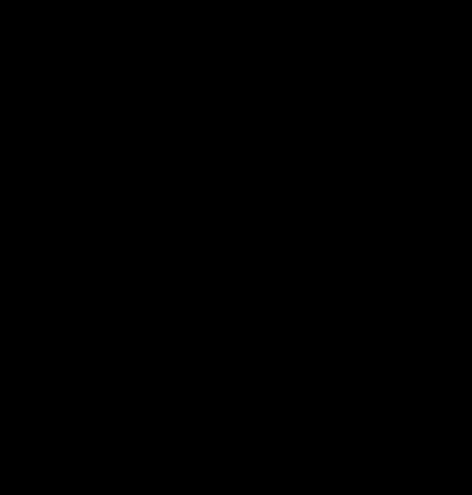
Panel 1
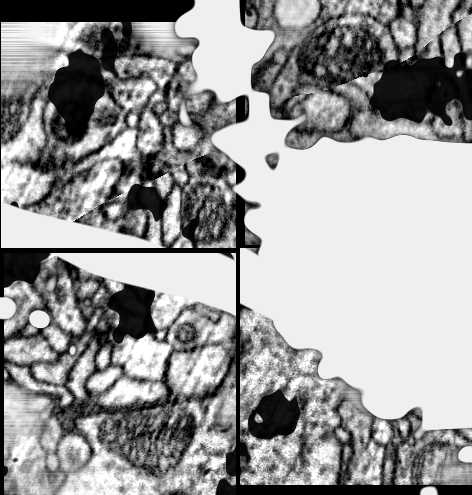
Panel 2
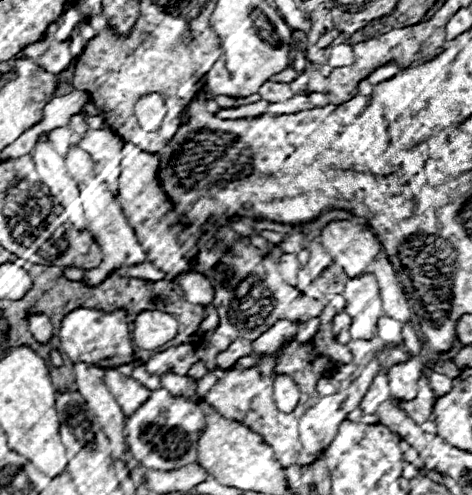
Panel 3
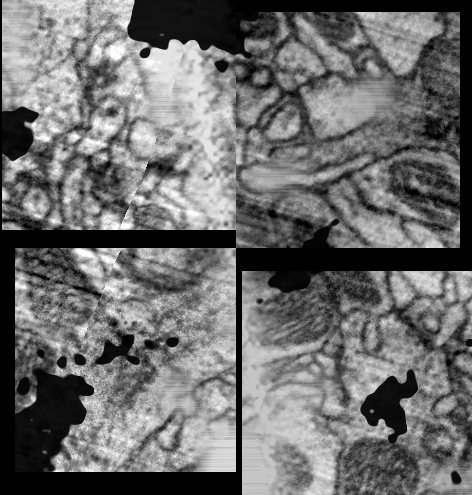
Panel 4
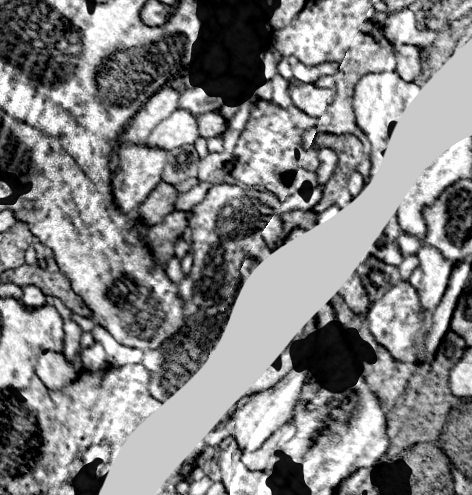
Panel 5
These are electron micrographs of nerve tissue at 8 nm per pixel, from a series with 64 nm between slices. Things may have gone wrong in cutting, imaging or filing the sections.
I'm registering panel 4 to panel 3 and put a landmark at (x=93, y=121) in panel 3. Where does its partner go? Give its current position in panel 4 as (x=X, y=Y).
(x=421, y=315)

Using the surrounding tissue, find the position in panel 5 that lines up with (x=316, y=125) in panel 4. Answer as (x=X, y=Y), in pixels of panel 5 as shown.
(x=382, y=307)

